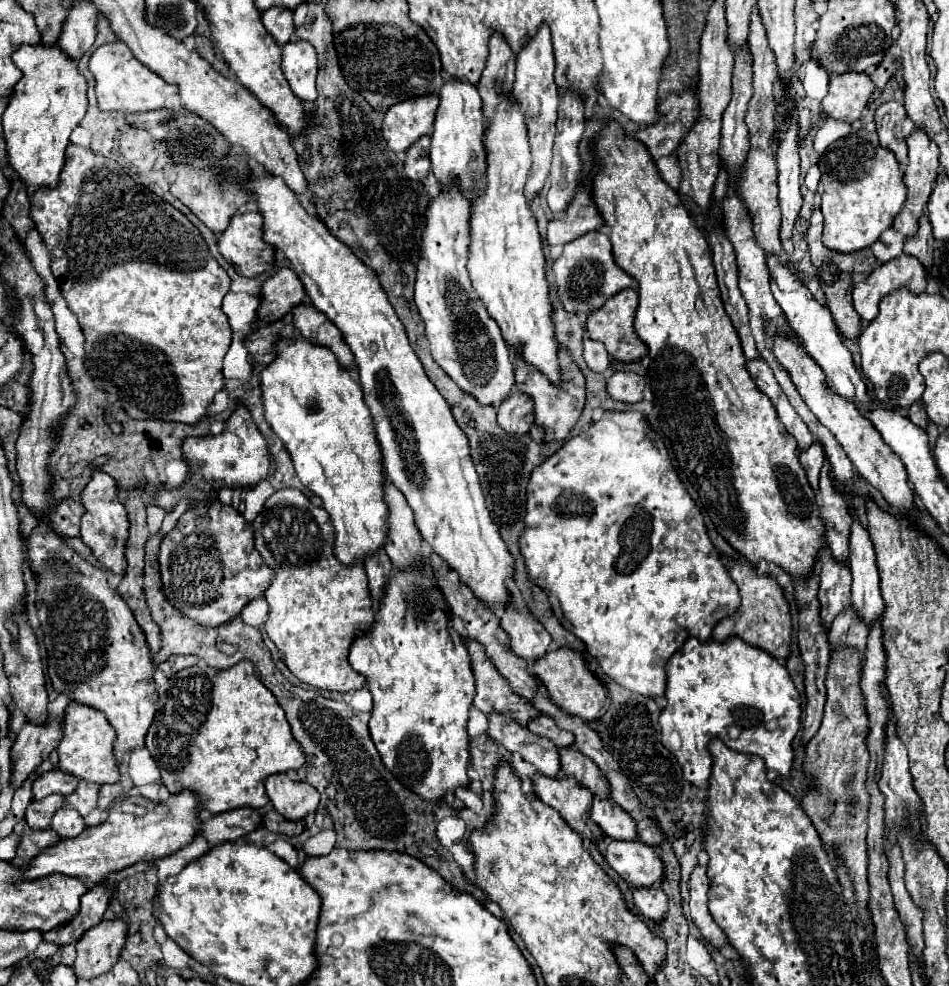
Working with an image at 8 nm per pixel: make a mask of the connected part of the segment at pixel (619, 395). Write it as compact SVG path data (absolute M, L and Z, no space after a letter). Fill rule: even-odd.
M616 371L606 385L606 391L612 399L622 403L638 403L642 401L642 389L644 389L644 377L638 373L622 373Z

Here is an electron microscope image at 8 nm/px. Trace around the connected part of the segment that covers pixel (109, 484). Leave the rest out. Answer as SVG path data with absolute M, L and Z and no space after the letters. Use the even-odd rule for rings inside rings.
M94 471L86 487L82 489L82 505L86 511L80 523L80 539L92 549L94 557L100 563L104 563L112 573L124 573L126 571L124 543L128 539L128 519L124 505L118 499L116 481L102 471Z

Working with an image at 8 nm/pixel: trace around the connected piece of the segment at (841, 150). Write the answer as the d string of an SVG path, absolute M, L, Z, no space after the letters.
M860 127L834 141L822 155L818 167L822 173L818 195L822 199L824 215L824 245L838 253L870 247L882 231L892 227L894 217L904 207L906 187L894 153L880 147L876 133L868 133Z

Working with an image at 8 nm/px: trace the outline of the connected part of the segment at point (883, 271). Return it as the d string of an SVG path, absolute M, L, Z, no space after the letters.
M904 253L878 265L866 281L854 287L854 309L860 319L870 323L878 315L880 299L896 289L908 289L910 293L922 293L926 289L926 271L914 257L906 257Z

